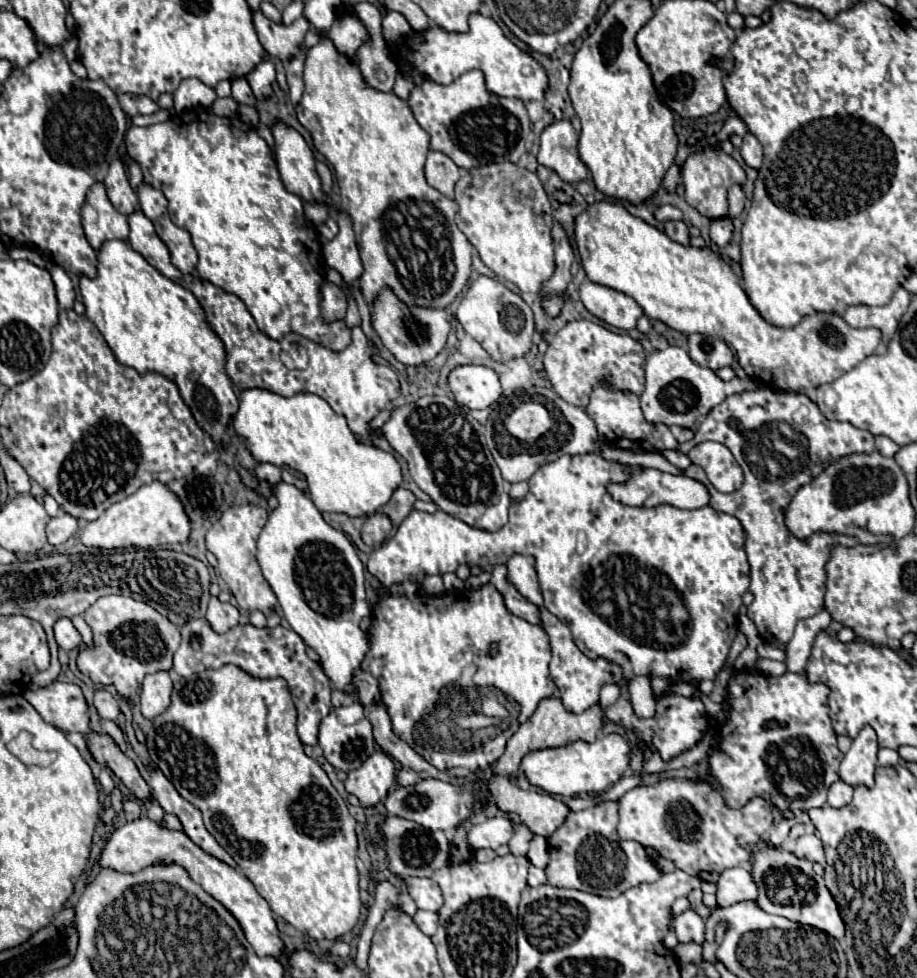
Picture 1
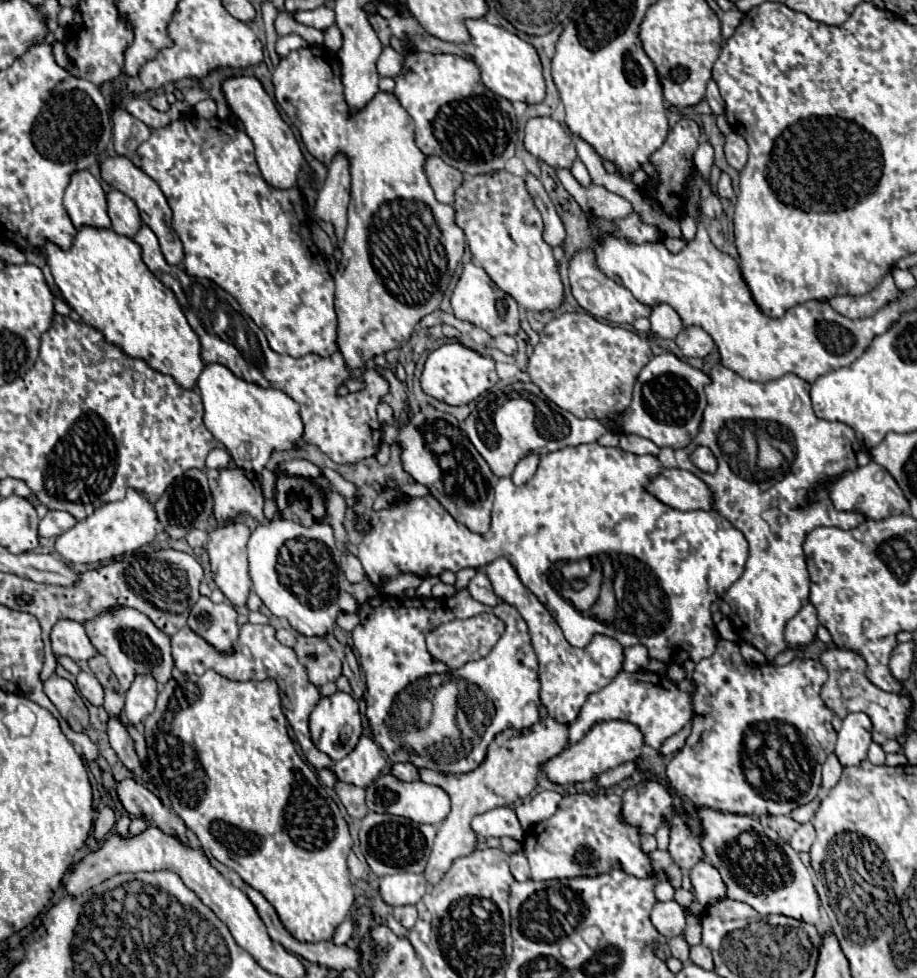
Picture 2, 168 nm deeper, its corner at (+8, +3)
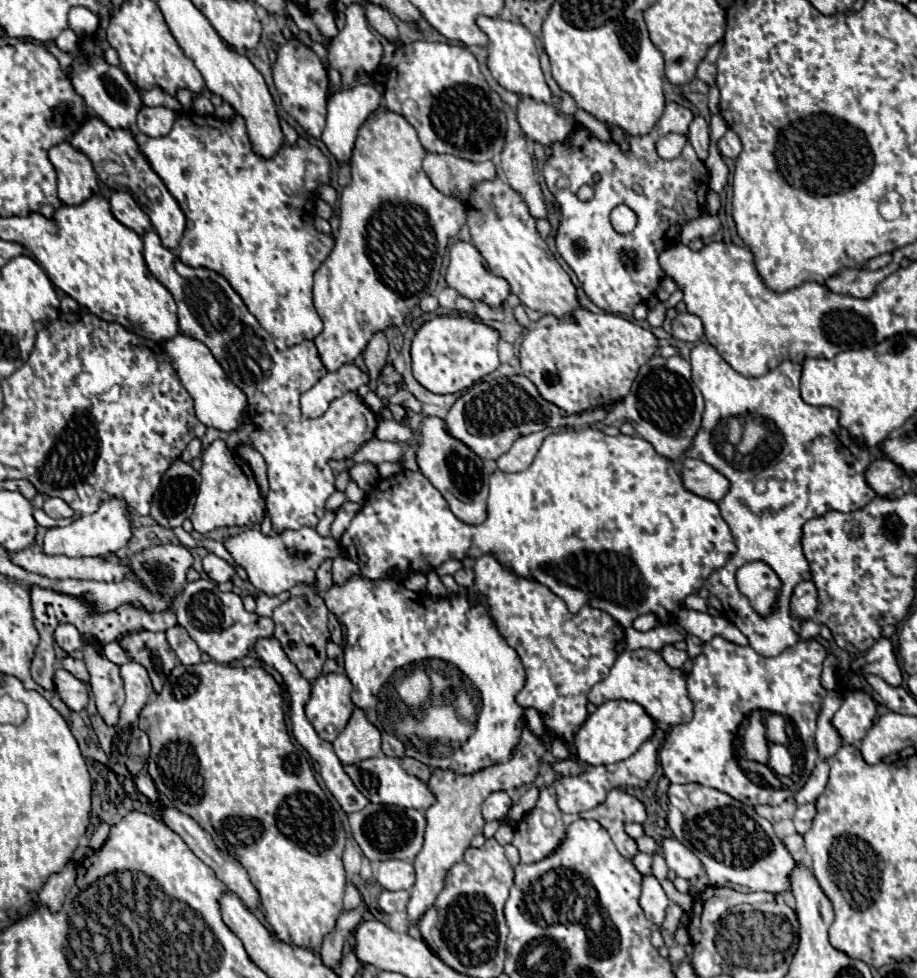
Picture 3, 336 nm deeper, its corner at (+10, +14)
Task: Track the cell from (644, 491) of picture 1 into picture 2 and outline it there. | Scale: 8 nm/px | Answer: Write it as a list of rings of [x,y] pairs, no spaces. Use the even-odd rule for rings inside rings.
[[[662,469],[662,473],[648,481],[646,491],[650,491],[668,507],[680,511],[712,509],[712,493],[708,485],[690,471]]]

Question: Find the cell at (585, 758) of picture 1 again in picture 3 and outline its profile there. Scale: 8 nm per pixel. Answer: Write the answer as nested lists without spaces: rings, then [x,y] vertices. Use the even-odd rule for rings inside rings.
[[[610,700],[596,708],[594,714],[588,716],[584,726],[576,734],[576,748],[578,760],[592,766],[608,766],[620,760],[630,758],[646,740],[654,736],[656,722],[646,714],[646,710],[628,700]]]

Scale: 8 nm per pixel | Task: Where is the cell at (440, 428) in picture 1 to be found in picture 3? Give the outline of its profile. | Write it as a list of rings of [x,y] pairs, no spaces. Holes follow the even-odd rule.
[[[426,418],[420,428],[420,448],[416,452],[422,474],[432,486],[446,498],[456,518],[466,524],[482,524],[486,520],[486,498],[488,498],[488,472],[484,462],[460,440],[452,438],[440,418]]]

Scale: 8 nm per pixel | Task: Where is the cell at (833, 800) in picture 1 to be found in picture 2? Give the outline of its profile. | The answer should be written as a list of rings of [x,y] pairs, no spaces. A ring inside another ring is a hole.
[[[830,755],[824,763],[824,771],[822,771],[822,787],[830,789],[838,783],[838,779],[842,777],[842,765],[838,763],[838,759],[834,755]]]

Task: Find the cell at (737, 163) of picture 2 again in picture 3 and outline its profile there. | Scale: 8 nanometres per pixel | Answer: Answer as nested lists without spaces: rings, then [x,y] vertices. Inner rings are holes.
[[[728,130],[720,140],[718,140],[718,150],[722,156],[726,158],[738,158],[738,154],[742,152],[742,144],[740,138],[734,130]]]

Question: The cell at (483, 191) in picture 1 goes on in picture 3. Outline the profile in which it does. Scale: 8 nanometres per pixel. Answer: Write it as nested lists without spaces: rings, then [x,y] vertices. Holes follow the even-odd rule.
[[[496,178],[492,182],[480,182],[464,206],[468,212],[472,244],[486,258],[490,270],[508,280],[512,294],[532,310],[574,322],[574,310],[580,308],[576,286],[540,238],[534,218],[520,194],[514,192],[506,180]]]

